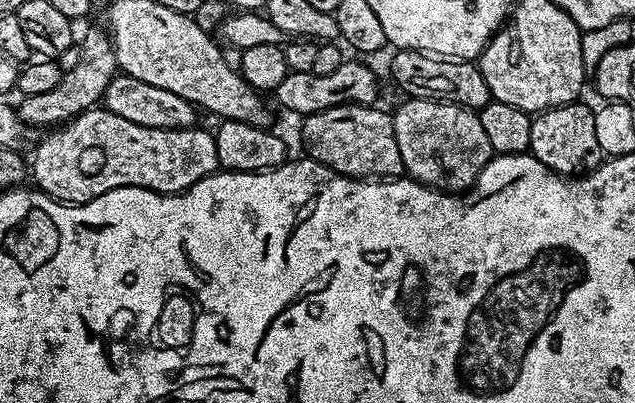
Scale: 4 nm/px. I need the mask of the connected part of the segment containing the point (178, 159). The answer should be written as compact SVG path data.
M95 106L88 109L87 112L81 112L73 120L68 120L61 126L47 131L43 136L46 137L42 141L39 139L32 148L32 154L34 154L34 164L32 160L32 180L34 176L35 182L38 183L35 184L37 191L63 204L87 204L90 200L100 198L100 194L108 194L108 190L116 190L117 188L151 188L153 192L163 194L185 192L186 189L193 186L196 182L200 182L204 178L208 178L219 171L213 131L208 130L208 132L205 132L202 126L195 126L193 128L149 128L148 126L136 126L136 122L128 122L128 118L120 118L116 114L112 114L104 106Z

